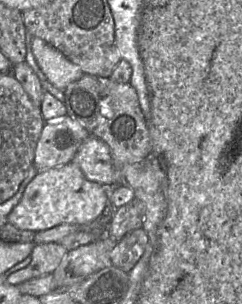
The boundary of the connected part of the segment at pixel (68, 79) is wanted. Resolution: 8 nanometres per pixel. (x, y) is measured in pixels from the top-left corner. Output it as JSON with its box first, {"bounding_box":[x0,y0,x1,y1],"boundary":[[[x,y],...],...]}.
{"bounding_box":[32,37,85,91],"boundary":[[[33,37],[32,50],[47,80],[61,91],[85,74],[63,53],[39,37]]]}

